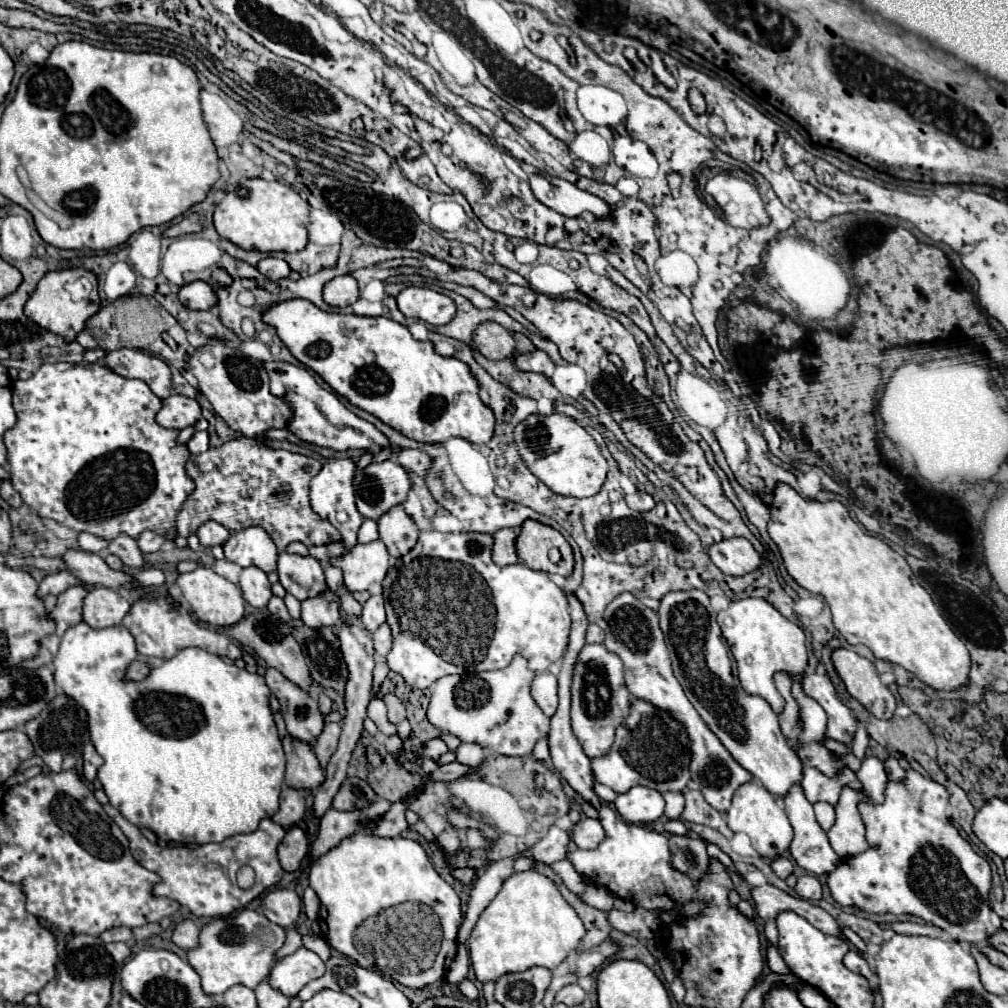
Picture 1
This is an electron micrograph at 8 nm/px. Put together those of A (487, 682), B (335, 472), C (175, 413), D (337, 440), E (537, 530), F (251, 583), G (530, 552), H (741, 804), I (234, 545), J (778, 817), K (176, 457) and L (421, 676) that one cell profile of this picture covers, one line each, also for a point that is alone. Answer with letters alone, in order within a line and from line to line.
A
B
C
D
E G
F
H J
I
K
L

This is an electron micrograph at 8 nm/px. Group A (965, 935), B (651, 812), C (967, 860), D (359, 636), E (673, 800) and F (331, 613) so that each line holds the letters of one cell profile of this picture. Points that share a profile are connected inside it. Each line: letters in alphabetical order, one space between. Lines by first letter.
A C
B
D
E
F

